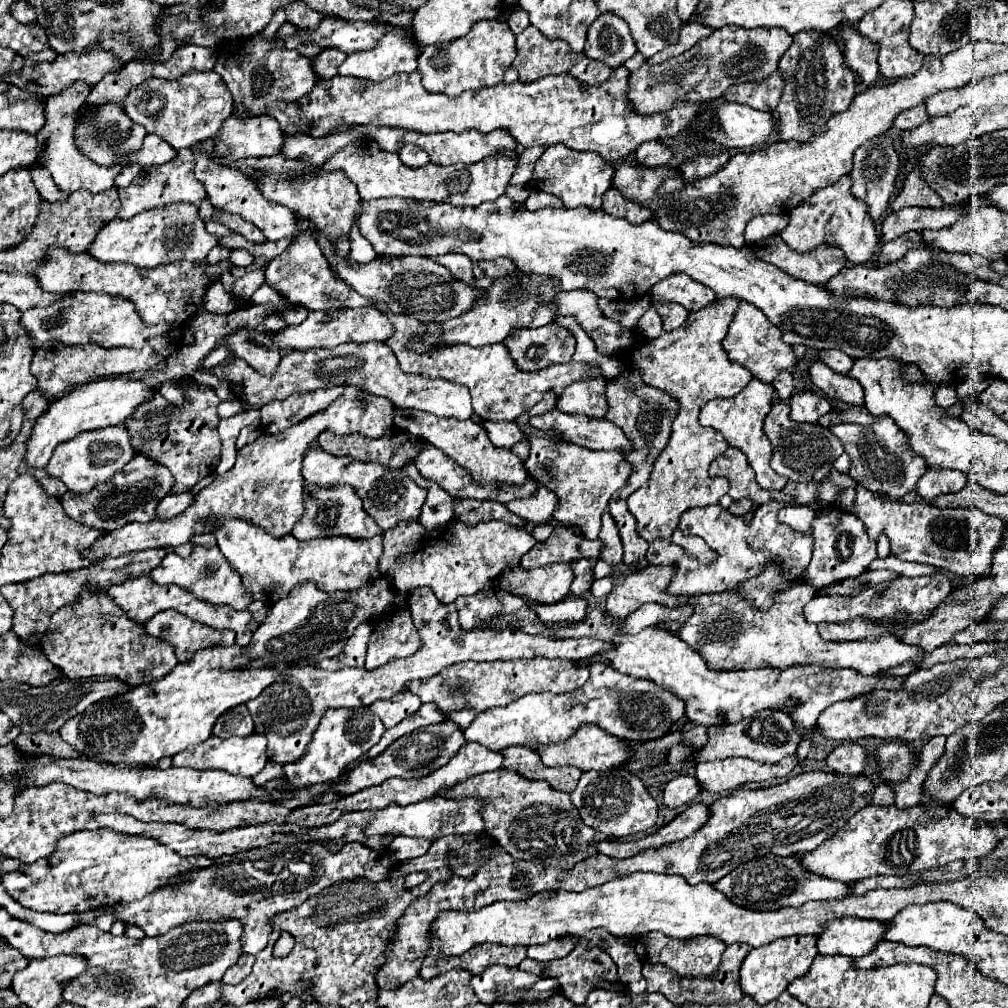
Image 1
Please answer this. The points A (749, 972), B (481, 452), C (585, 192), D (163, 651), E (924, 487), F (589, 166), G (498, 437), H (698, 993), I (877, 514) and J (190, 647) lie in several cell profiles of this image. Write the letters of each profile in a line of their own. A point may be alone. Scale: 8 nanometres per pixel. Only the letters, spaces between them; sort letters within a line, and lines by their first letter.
A
B
C F
D
E
G
H
I
J

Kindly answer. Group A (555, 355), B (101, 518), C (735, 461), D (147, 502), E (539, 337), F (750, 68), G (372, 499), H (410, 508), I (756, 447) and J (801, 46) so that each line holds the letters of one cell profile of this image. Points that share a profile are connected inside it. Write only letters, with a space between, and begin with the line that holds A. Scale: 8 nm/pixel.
A E
B D
C
F
G H
I
J

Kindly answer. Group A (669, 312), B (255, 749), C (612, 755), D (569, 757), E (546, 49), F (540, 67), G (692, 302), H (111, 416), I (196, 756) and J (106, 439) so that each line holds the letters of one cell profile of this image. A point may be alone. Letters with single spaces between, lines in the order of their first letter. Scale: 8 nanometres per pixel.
A
B I
C D
E F
G
H
J

